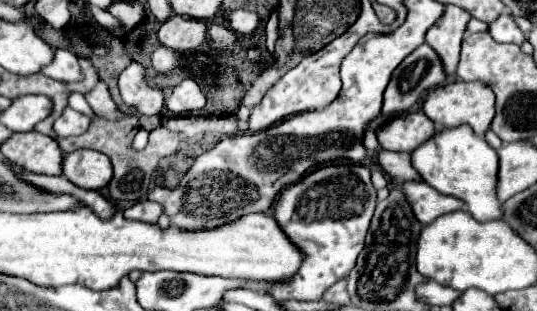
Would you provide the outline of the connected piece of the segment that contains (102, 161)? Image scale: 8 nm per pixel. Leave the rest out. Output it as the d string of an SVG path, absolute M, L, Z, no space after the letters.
M75 150L65 156L63 174L85 190L101 190L113 178L113 166L109 158L97 150Z

